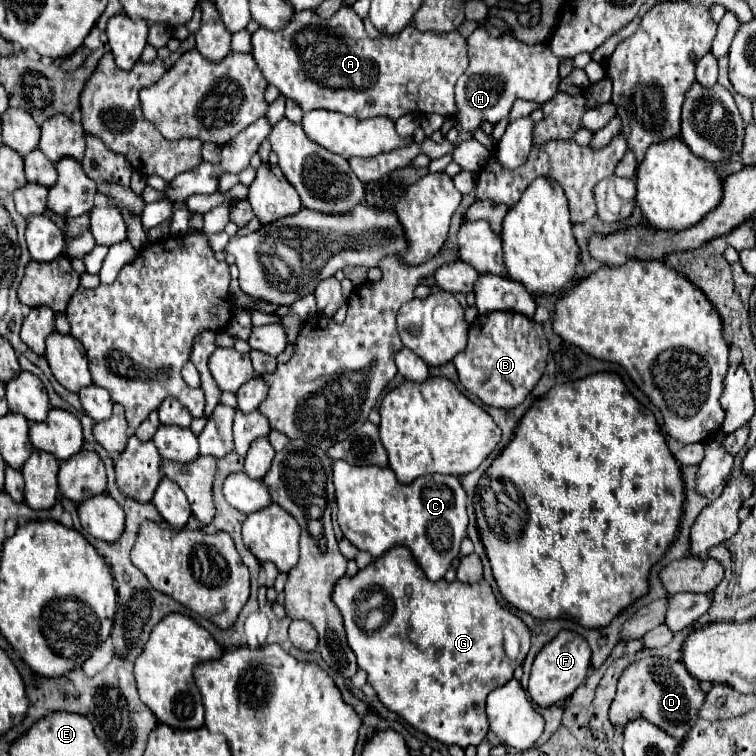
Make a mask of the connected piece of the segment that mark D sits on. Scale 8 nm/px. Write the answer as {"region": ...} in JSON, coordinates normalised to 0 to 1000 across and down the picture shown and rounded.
{"region":[[[854,868],[836,876],[817,899],[817,913],[807,934],[807,952],[812,960],[828,960],[836,952],[852,950],[886,974],[905,979],[915,963],[923,939],[931,929],[926,902],[905,884],[902,876],[886,876],[870,868]]]}

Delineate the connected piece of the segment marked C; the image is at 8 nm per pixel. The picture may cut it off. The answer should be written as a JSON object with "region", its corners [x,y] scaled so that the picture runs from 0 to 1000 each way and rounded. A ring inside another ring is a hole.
{"region":[[[455,608],[442,611],[442,643],[444,643],[444,667],[447,667],[447,693],[452,706],[481,730],[489,730],[495,738],[505,735],[521,722],[542,725],[548,741],[556,746],[566,767],[587,765],[590,754],[598,749],[598,741],[608,733],[608,717],[616,709],[619,680],[616,680],[616,651],[603,630],[569,627],[556,630],[545,640],[529,640],[516,619],[497,616],[463,616]]]}

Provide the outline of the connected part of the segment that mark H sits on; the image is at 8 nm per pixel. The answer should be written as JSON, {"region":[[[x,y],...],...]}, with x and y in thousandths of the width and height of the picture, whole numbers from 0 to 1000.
{"region":[[[630,37],[619,48],[619,74],[622,74],[622,87],[616,95],[606,103],[603,108],[603,138],[606,138],[606,164],[614,167],[616,172],[630,172],[638,161],[661,161],[664,156],[672,156],[677,138],[690,130],[690,132],[706,132],[706,135],[725,135],[735,122],[741,111],[741,98],[738,98],[738,85],[741,77],[730,71],[725,58],[693,58],[685,56],[680,48],[667,45],[661,50],[648,48],[640,37]]]}

